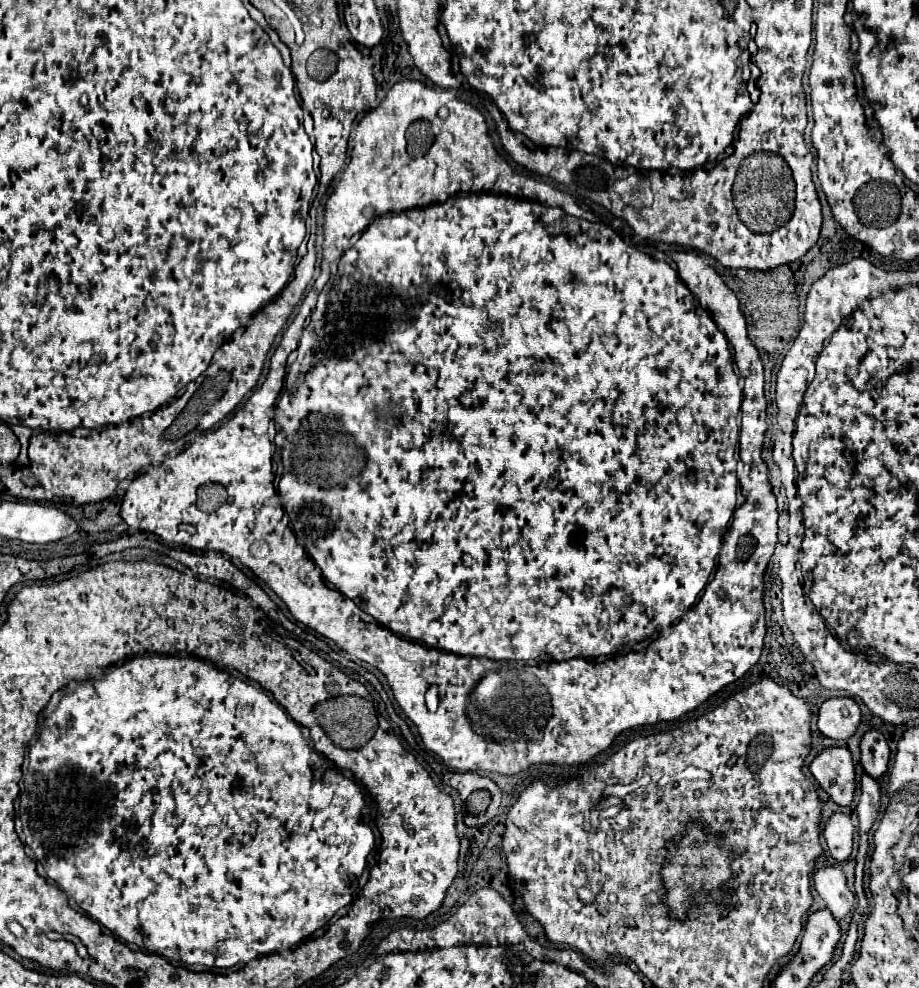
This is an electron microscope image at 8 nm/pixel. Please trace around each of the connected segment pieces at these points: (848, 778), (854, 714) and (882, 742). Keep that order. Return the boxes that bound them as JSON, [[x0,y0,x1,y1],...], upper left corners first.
[[809,748,855,806],[819,696,861,740],[859,728,889,778]]

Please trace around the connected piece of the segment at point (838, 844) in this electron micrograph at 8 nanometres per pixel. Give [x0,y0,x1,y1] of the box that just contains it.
[823,812,853,862]

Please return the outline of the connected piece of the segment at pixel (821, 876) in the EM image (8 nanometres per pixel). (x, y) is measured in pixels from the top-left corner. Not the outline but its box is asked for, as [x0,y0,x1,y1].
[813,866,855,920]

